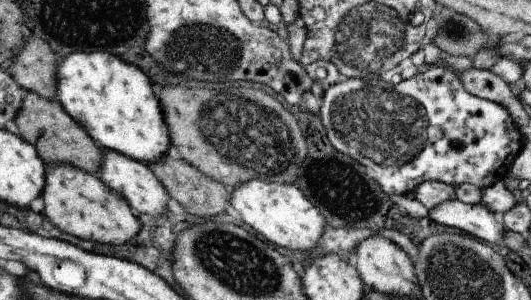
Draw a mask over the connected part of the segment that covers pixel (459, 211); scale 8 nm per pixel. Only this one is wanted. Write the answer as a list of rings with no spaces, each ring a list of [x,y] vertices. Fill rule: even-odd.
[[[458,199],[441,202],[429,212],[428,219],[459,229],[485,243],[503,242],[505,238],[504,224],[484,204],[469,205]]]

